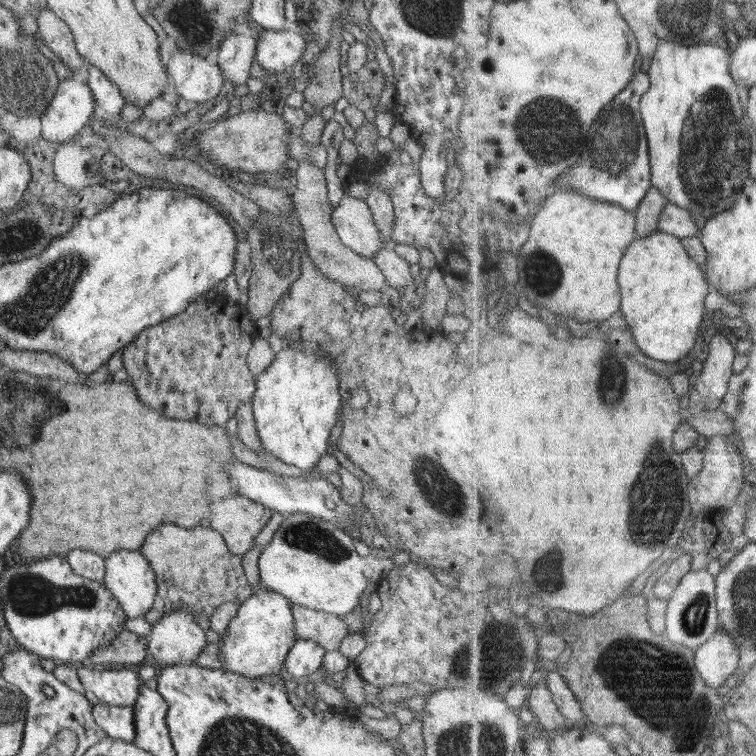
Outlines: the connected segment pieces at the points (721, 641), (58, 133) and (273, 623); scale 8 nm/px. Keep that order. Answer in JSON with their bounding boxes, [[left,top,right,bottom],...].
[[696,630,741,688],[41,78,96,142],[219,590,297,678]]

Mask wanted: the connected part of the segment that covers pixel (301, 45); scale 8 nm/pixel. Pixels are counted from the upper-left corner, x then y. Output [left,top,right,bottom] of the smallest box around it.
[253,30,305,74]

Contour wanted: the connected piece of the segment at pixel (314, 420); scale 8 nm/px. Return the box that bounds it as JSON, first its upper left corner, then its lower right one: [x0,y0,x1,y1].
[253,344,342,472]

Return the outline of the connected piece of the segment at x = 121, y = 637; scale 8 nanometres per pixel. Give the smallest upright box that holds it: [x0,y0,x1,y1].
[89,629,148,667]

